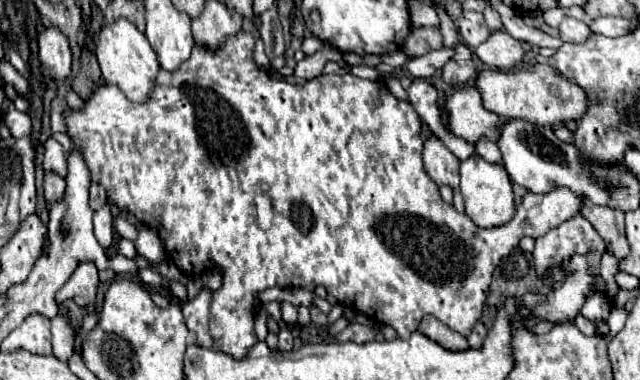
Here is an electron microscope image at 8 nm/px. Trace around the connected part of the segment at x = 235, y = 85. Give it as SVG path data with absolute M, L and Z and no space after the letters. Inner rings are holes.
M238 32L234 36L228 36L226 42L210 50L208 46L196 44L192 50L192 56L176 70L160 70L156 76L156 84L152 88L152 94L146 102L132 102L128 100L120 88L110 86L110 84L100 84L94 88L90 98L84 102L80 110L66 110L64 120L68 128L68 136L74 140L76 148L82 152L82 158L90 170L92 182L102 184L108 192L108 198L120 208L130 214L134 214L144 226L152 228L158 232L166 256L170 262L174 262L184 274L198 276L208 270L216 268L224 276L224 284L220 290L214 292L212 302L210 302L210 334L214 340L212 350L230 354L236 360L242 360L248 356L250 348L258 342L256 332L254 332L254 314L256 308L262 304L258 294L264 292L266 288L286 288L286 286L298 286L298 288L308 288L314 290L316 284L322 284L328 292L332 292L342 306L354 308L368 318L374 318L382 324L392 326L398 332L398 338L408 340L412 332L416 332L422 316L432 314L438 320L444 320L448 328L456 328L462 336L468 336L472 330L472 324L482 316L482 306L486 302L486 294L490 288L492 272L498 266L499 260L508 256L520 242L522 236L542 236L544 232L556 228L564 220L574 218L582 204L584 198L576 196L570 188L554 188L548 194L534 194L526 192L522 202L516 206L516 214L508 224L496 226L496 228L478 228L466 214L456 212L452 204L446 204L440 194L438 186L434 180L424 170L422 164L422 120L416 114L416 110L410 106L410 102L396 100L384 84L372 82L372 80L362 80L352 74L322 74L318 78L308 80L306 84L290 84L286 80L272 80L266 70L258 68L254 62L254 36L248 32ZM266 192L272 198L274 204L274 220L270 228L262 230L256 224L256 194Z

